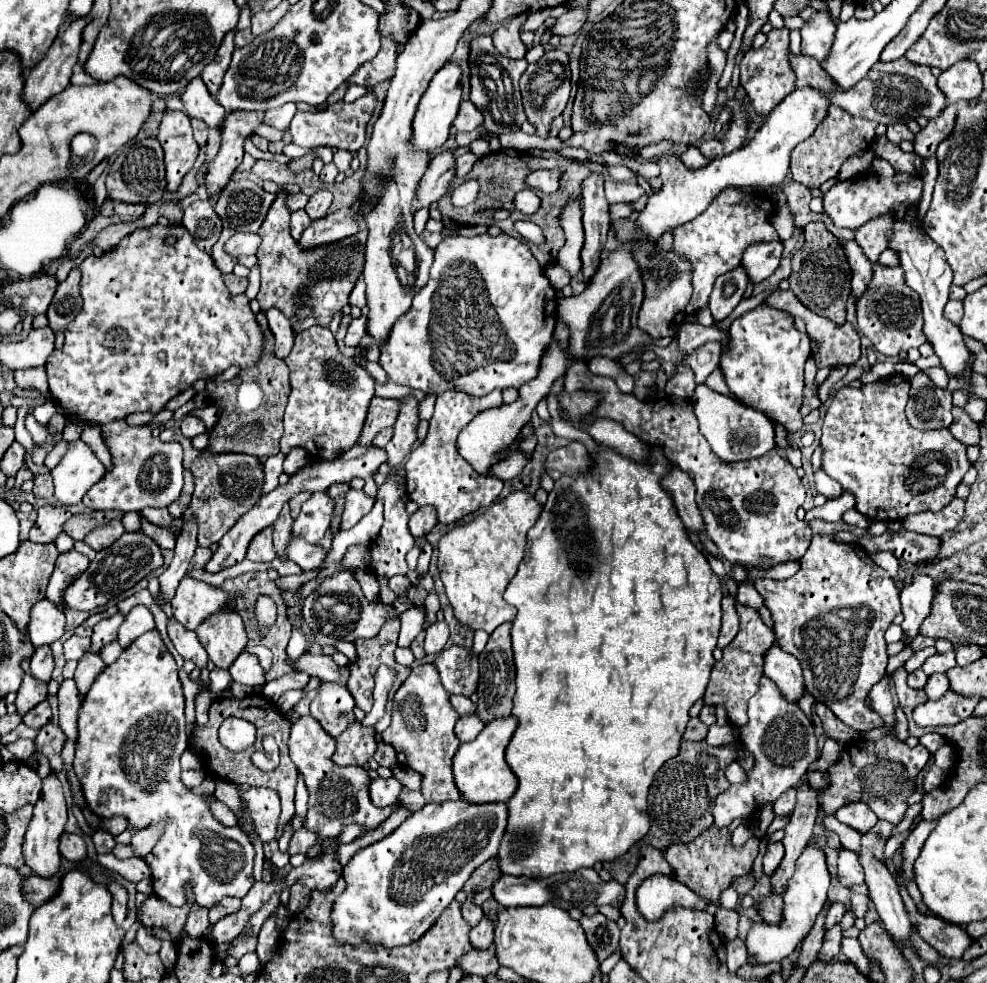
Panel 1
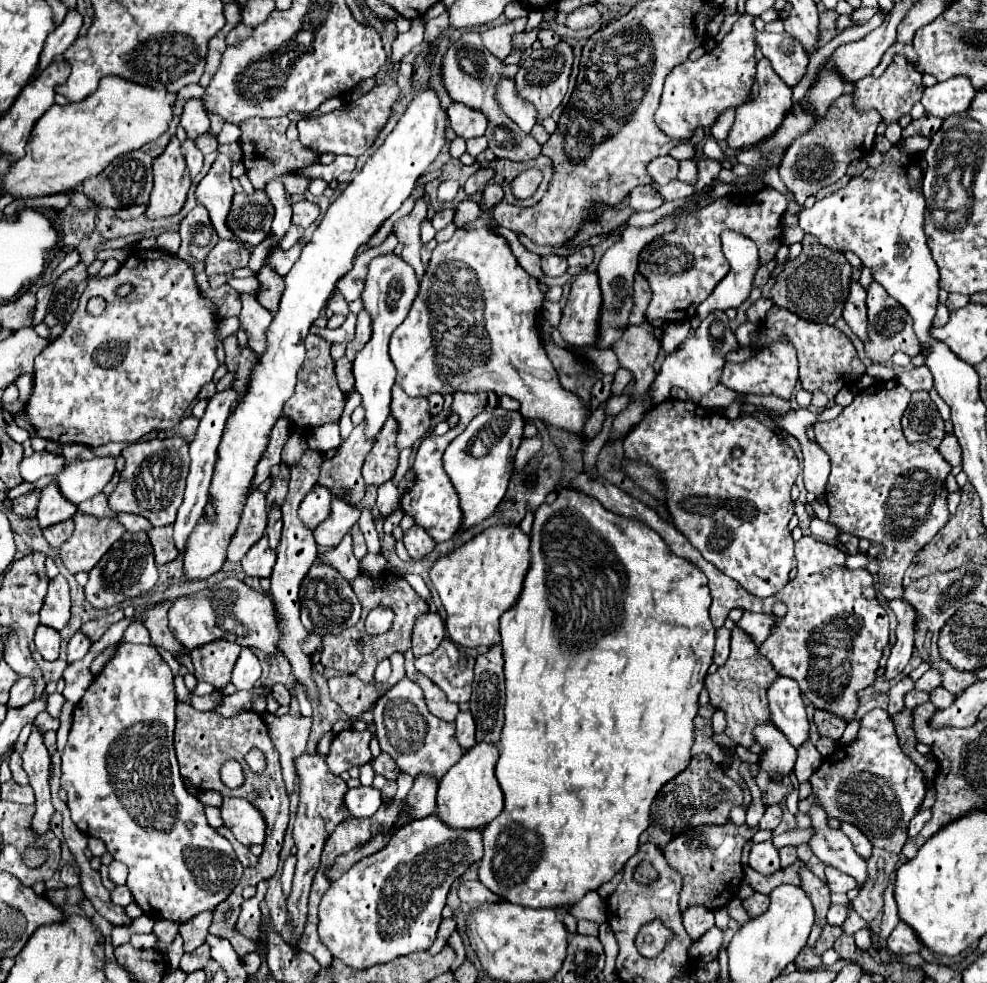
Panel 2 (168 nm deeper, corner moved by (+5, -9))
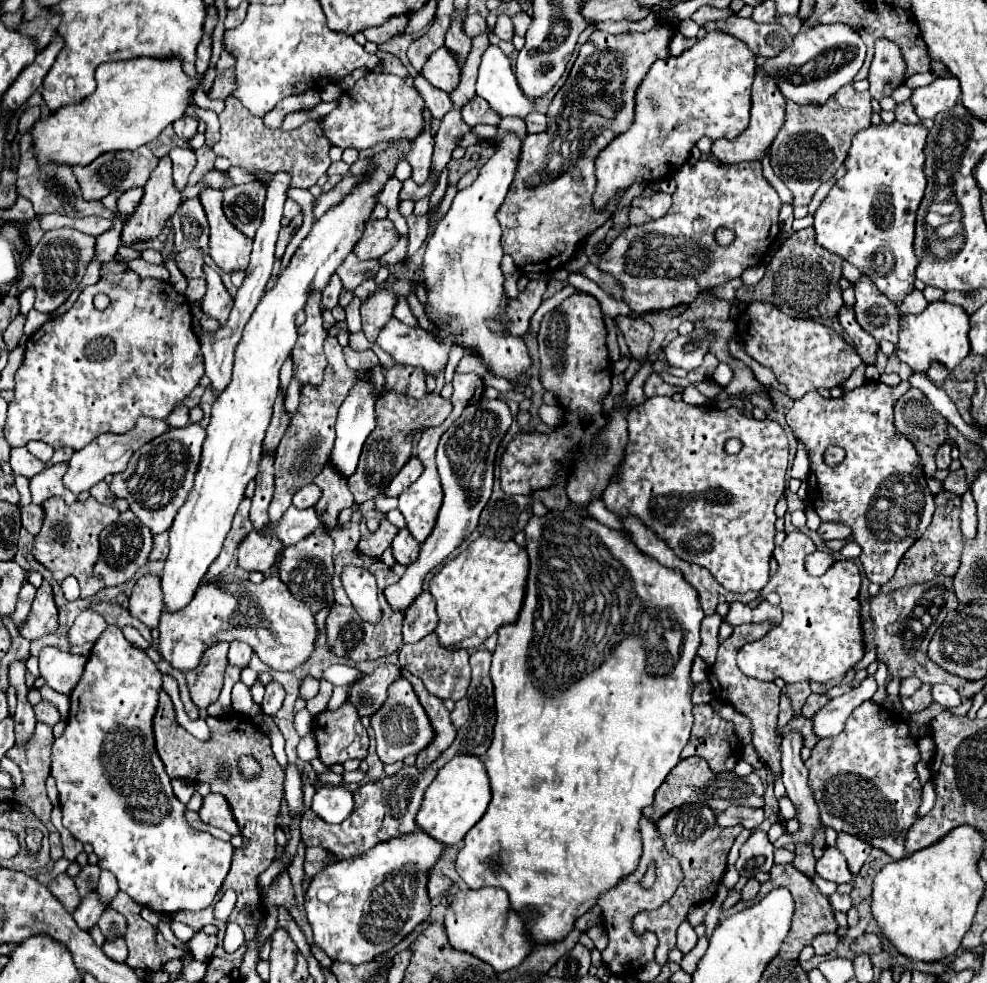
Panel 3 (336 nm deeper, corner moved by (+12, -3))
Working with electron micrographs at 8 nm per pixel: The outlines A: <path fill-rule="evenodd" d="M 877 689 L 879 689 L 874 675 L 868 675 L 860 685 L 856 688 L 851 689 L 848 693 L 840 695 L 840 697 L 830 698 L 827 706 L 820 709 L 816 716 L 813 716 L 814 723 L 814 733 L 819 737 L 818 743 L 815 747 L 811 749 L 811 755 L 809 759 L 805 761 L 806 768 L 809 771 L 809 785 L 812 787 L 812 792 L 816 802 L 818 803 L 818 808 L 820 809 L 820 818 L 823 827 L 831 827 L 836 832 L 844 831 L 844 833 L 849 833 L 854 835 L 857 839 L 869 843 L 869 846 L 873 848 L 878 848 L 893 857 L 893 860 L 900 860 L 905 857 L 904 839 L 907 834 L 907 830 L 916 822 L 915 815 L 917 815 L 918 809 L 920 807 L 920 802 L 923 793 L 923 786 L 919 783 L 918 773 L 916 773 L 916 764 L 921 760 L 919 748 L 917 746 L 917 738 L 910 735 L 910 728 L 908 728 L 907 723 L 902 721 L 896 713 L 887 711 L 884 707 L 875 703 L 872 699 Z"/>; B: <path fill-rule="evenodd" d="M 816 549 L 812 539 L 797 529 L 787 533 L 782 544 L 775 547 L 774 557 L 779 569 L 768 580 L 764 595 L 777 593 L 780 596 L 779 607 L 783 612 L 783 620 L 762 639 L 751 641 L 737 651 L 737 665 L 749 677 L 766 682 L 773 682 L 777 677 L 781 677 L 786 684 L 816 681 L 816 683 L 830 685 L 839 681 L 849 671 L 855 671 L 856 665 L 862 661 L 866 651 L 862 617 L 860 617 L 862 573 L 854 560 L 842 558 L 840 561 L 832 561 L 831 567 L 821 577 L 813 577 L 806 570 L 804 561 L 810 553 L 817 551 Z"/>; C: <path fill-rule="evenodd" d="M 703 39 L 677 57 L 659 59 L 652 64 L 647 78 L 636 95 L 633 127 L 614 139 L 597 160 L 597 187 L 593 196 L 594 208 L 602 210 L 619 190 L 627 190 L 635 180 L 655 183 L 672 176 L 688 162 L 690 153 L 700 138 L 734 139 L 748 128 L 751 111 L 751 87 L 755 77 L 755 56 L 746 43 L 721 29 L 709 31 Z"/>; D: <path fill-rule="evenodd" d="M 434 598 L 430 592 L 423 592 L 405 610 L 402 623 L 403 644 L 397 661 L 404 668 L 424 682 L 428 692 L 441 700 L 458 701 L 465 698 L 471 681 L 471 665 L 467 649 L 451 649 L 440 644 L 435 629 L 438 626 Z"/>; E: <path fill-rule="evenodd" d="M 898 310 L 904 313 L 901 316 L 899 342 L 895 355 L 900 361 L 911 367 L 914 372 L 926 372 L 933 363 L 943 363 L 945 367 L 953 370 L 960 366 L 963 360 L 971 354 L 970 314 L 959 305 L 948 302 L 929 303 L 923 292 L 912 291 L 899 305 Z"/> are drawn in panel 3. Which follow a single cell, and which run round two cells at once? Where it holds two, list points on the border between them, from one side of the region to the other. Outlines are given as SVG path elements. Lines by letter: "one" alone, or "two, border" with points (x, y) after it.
A: two, border (871, 699), (864, 700), (847, 717), (843, 728), (838, 734), (819, 739)
B: one
C: one
D: two, border (434, 632), (426, 634), (417, 642), (403, 644)
E: two, border (929, 303), (922, 312), (904, 314)

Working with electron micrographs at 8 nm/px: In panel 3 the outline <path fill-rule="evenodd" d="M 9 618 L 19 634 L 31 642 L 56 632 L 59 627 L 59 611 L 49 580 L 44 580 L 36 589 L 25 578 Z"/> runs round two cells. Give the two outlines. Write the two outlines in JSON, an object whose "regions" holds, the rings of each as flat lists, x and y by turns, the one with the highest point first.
{"regions":[[[25,578,22,587,17,595,16,605,12,612,9,612,9,618,14,622,16,629,20,630,26,623,34,598,36,598,37,589]],[[44,580,37,589,36,598,26,623,19,630,19,634,31,642,38,638,56,632,59,627,59,611,56,606,54,591,49,580]]]}

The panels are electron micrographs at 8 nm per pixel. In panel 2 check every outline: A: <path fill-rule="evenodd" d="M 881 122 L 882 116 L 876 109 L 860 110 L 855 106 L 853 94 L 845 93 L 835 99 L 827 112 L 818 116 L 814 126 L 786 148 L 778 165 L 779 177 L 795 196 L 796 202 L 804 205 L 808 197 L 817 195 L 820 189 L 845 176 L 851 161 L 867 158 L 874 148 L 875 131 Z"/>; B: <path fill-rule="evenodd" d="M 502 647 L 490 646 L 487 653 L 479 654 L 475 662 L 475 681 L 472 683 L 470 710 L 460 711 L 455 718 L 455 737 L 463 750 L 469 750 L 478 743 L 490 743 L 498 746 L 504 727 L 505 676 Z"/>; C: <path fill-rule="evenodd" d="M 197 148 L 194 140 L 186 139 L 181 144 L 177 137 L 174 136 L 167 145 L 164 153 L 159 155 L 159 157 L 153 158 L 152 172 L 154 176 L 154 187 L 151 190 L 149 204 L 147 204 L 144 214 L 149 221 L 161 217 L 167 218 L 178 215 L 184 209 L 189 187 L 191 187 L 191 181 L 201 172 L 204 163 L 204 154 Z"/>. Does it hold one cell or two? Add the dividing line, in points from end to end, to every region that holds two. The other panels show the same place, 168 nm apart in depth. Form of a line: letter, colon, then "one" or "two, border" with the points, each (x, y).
A: one
B: two, border (470, 710), (470, 715), (475, 723), (476, 743)
C: two, border (181, 144), (180, 152), (191, 180)

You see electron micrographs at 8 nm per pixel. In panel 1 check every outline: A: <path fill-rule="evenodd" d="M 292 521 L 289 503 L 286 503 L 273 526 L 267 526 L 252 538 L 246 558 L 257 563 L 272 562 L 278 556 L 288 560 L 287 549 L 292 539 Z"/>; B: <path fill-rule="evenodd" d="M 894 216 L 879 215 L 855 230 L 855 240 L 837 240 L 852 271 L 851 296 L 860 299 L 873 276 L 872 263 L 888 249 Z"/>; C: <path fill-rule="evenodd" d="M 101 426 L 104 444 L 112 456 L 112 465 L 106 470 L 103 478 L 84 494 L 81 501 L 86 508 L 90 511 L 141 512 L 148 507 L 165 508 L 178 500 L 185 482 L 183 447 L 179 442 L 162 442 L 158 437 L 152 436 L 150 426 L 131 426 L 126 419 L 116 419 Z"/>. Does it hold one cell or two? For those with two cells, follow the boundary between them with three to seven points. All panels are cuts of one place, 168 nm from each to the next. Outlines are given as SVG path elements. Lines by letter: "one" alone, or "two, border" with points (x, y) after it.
A: two, border (273, 526), (272, 545), (277, 555)
B: two, border (854, 241), (862, 251), (872, 262)
C: one

